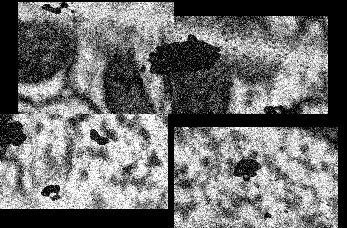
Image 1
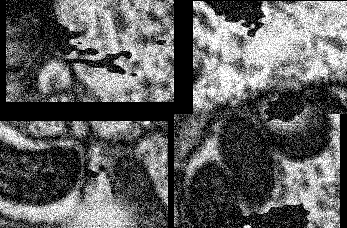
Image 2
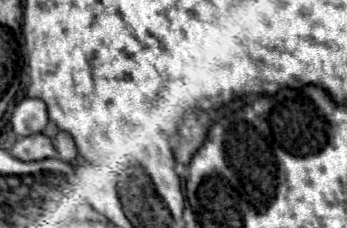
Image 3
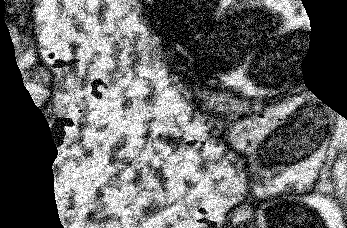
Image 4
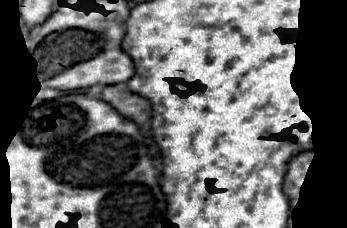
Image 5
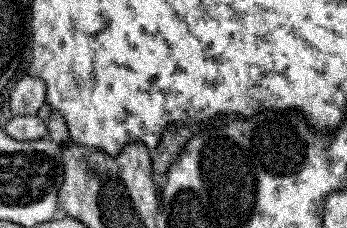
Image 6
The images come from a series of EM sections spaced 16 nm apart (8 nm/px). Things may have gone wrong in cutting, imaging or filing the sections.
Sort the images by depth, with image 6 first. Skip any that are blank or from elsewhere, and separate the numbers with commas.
6, 1, 5, 3, 4, 2

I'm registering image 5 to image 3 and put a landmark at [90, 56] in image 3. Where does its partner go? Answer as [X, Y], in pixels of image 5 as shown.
[233, 24]

